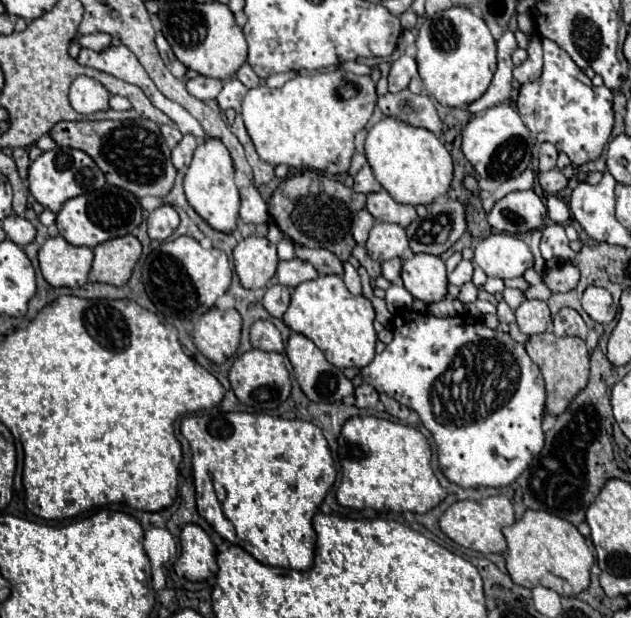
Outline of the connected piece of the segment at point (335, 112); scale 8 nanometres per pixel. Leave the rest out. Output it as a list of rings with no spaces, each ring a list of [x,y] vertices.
[[[346,70],[298,74],[282,88],[268,88],[266,84],[260,84],[248,90],[242,100],[242,118],[262,162],[272,166],[286,164],[292,168],[306,168],[322,174],[342,174],[348,170],[354,156],[354,136],[368,124],[376,100],[376,84],[370,76],[356,76]]]

